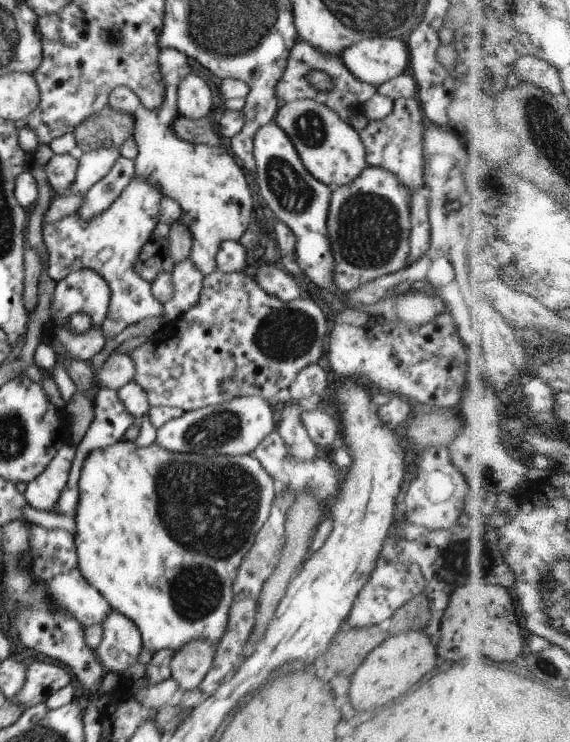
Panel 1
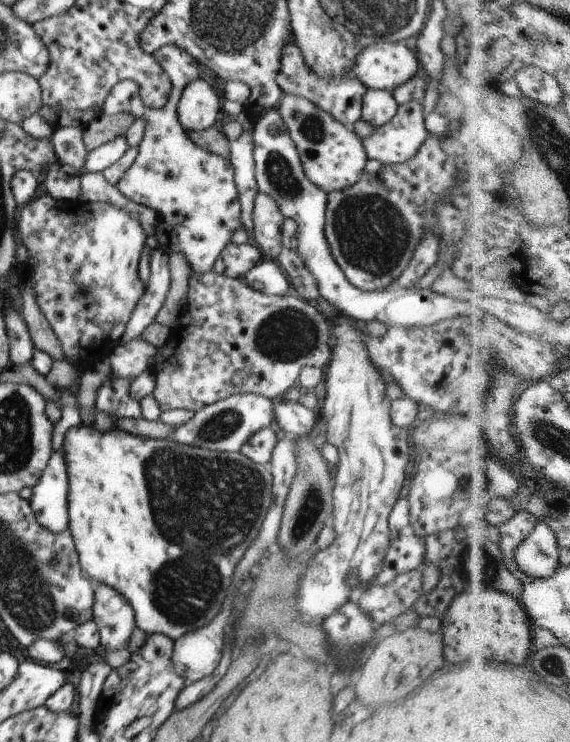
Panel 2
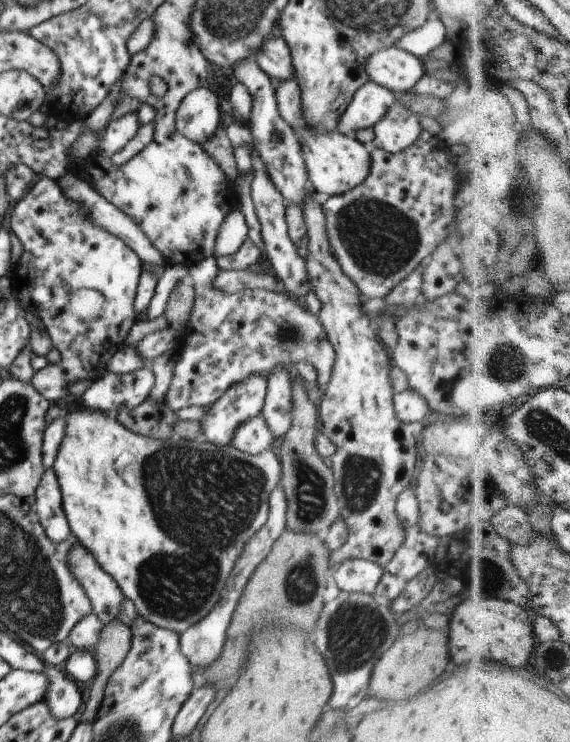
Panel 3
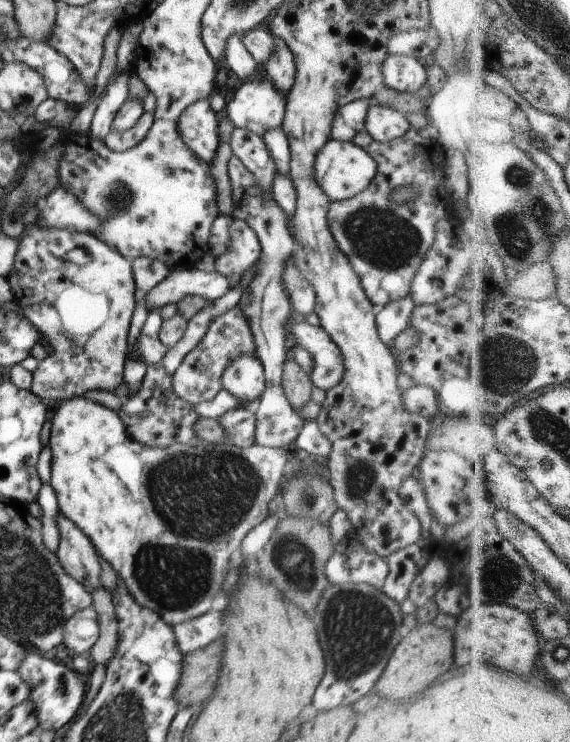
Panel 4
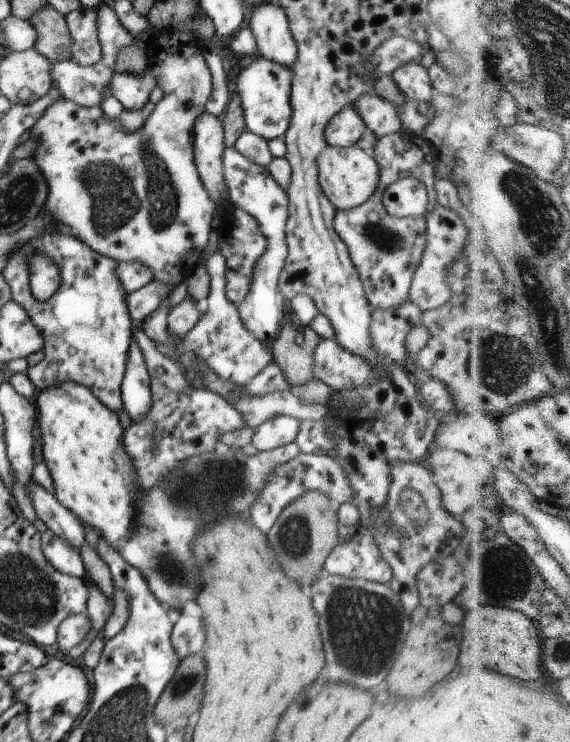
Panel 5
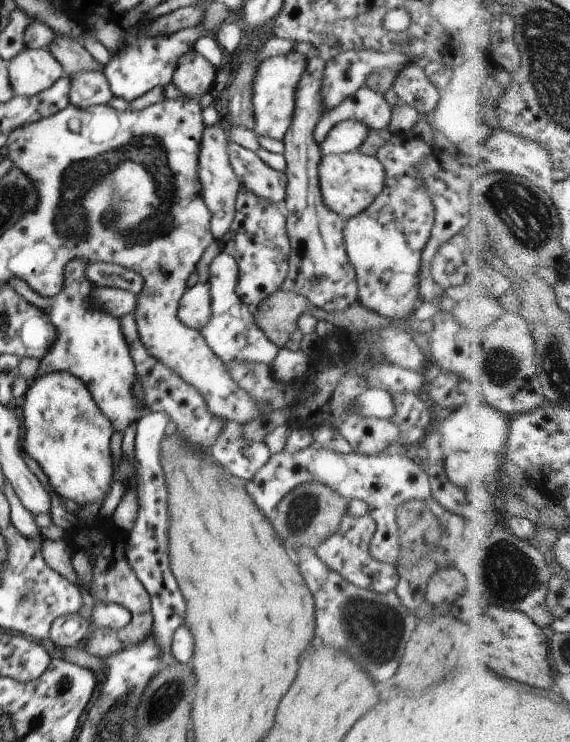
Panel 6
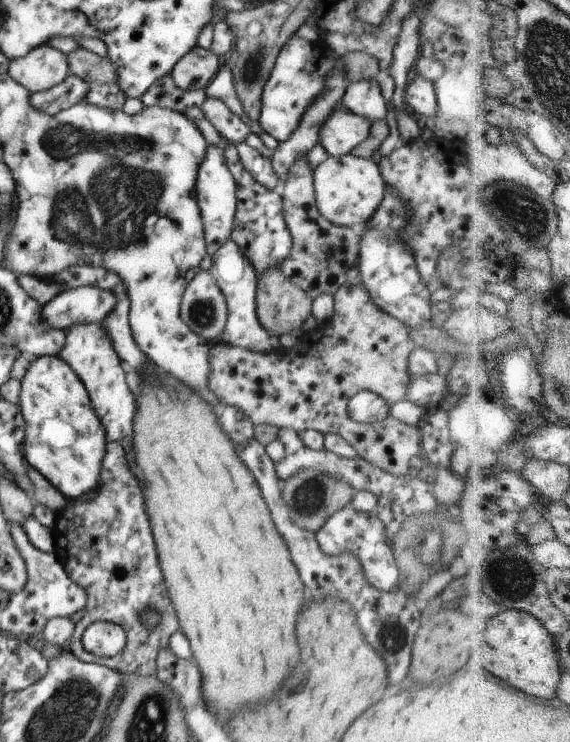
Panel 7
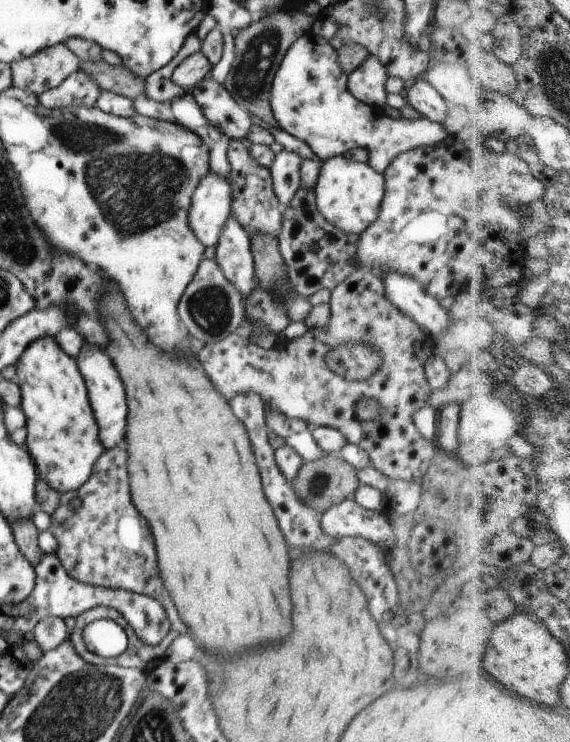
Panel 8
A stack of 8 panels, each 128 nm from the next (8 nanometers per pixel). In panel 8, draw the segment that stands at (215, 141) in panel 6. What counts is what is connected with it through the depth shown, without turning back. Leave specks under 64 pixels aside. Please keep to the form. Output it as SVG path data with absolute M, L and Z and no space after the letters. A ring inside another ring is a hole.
M212 172L200 180L193 192L188 226L205 248L217 245L222 228L230 216L232 200L231 184Z

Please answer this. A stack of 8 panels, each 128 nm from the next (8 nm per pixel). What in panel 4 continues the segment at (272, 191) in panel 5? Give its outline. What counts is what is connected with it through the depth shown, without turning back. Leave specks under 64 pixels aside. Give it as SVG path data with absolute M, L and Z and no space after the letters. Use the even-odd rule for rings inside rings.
M236 156L228 162L228 178L232 184L233 217L247 222L257 234L261 244L260 257L254 264L256 274L252 282L244 288L238 302L252 330L255 352L265 370L266 387L255 413L254 445L281 448L295 441L306 422L292 408L282 388L284 362L289 352L286 349L286 322L290 322L294 316L282 276L284 276L286 262L293 258L296 244L288 230L288 214L284 214L282 206L274 200L273 196L270 198L264 196L262 188L256 184L254 174Z

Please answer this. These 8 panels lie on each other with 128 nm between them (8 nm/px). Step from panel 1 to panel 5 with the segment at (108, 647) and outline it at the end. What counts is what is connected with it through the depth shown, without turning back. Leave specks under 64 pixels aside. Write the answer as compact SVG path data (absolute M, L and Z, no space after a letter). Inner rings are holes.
M34 478L28 482L28 494L37 517L46 524L47 528L62 538L66 544L79 551L84 544L84 528L76 520L75 514L62 506L58 499L46 492Z

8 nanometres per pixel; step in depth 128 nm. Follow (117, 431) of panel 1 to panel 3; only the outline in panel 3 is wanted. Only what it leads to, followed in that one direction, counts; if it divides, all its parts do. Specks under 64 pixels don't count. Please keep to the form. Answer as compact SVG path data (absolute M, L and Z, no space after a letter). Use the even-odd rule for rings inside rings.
M150 367L129 373L110 373L95 380L81 396L89 409L116 411L118 408L134 410L148 397L155 376Z

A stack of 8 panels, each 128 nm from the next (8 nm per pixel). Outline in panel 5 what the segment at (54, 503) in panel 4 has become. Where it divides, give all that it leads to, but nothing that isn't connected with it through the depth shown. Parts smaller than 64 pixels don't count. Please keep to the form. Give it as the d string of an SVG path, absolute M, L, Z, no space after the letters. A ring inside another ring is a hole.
M50 529L42 533L42 548L43 555L56 570L76 578L87 575L80 552L66 544L62 538L58 538Z

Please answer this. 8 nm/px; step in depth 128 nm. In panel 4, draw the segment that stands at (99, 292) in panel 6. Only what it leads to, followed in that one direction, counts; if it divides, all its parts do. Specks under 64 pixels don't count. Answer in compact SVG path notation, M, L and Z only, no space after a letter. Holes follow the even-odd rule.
M195 266L178 268L168 272L160 284L148 289L143 301L148 312L154 312L166 304L181 301L187 295L202 296L210 302L226 295L230 289L230 282L218 271L202 272Z

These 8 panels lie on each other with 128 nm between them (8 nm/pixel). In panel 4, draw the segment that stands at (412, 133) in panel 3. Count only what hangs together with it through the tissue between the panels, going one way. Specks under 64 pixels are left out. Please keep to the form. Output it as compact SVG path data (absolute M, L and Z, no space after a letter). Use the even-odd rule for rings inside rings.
M372 102L366 112L365 128L374 141L392 142L402 138L412 127L399 110Z

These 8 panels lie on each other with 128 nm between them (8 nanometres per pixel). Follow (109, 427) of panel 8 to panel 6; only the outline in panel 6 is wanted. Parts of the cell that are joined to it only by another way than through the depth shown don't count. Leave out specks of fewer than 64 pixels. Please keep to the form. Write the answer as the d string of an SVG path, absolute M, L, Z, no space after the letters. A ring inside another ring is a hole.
M82 258L70 260L65 266L62 290L52 298L42 298L21 278L11 278L8 284L30 304L48 314L56 330L56 340L40 361L35 376L44 376L50 372L70 372L85 382L102 414L114 422L114 428L125 431L132 422L138 422L147 410L145 402L138 402L132 392L137 379L136 366L122 334L120 320L90 304L90 294L95 286L86 278L86 266L88 262Z

